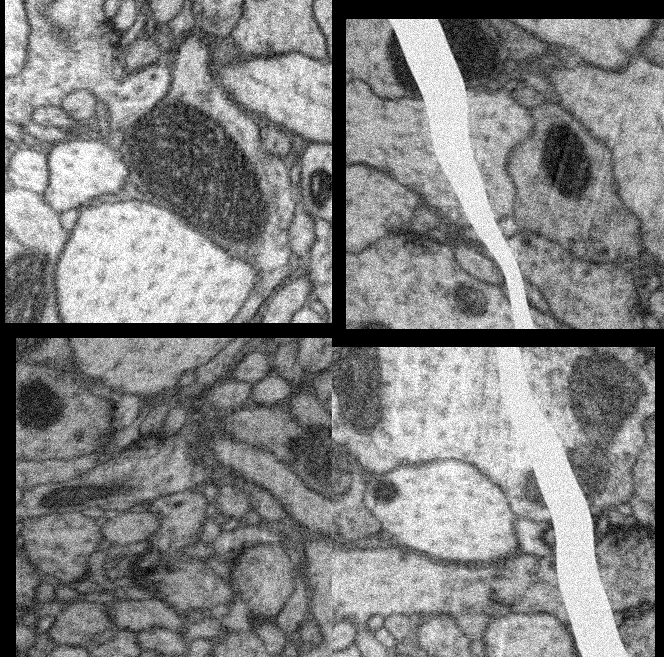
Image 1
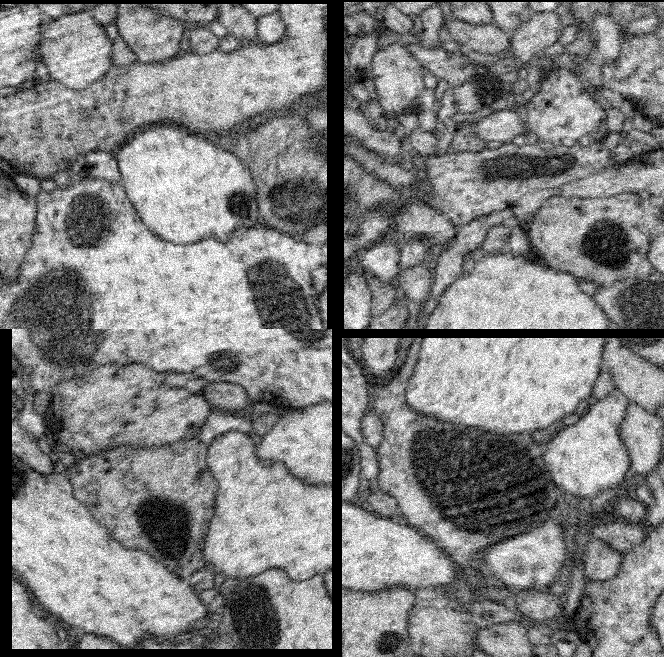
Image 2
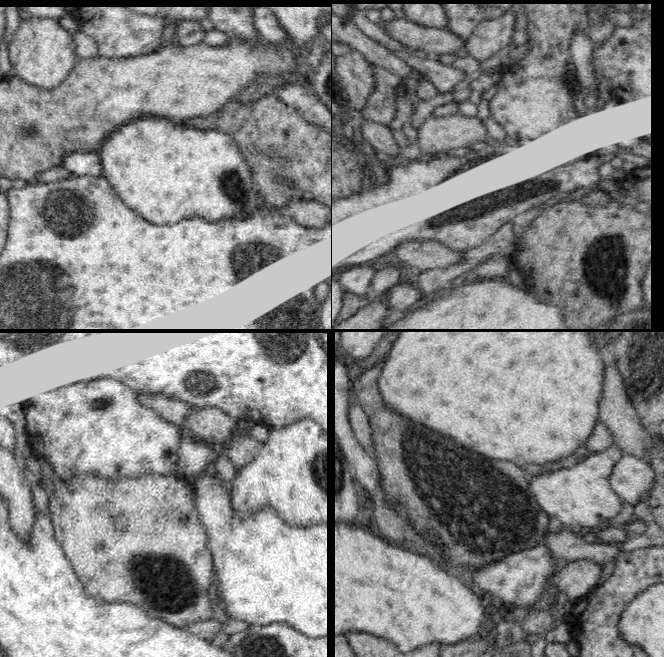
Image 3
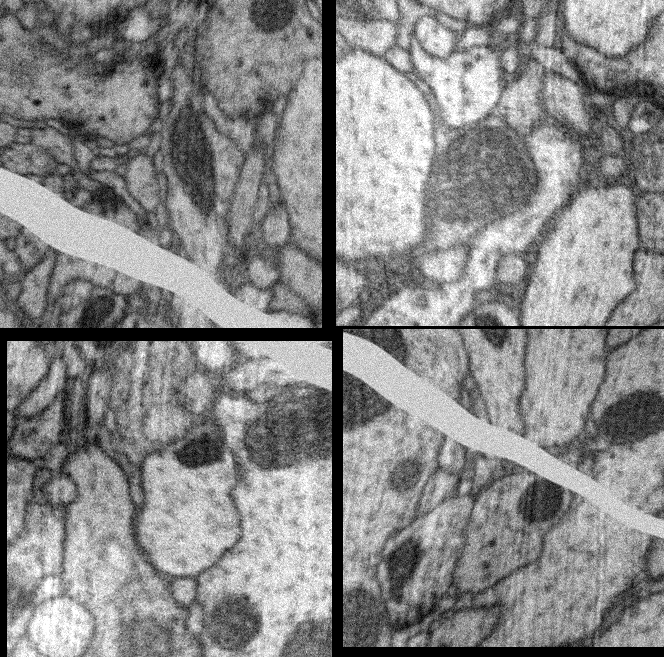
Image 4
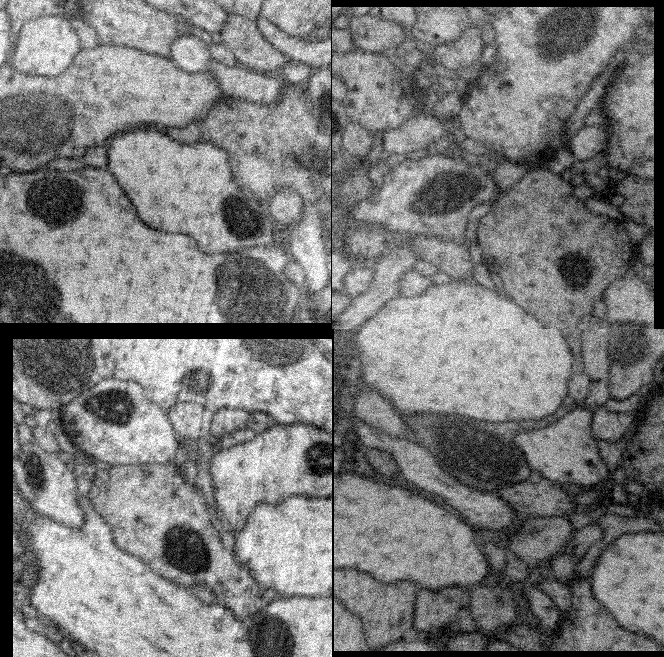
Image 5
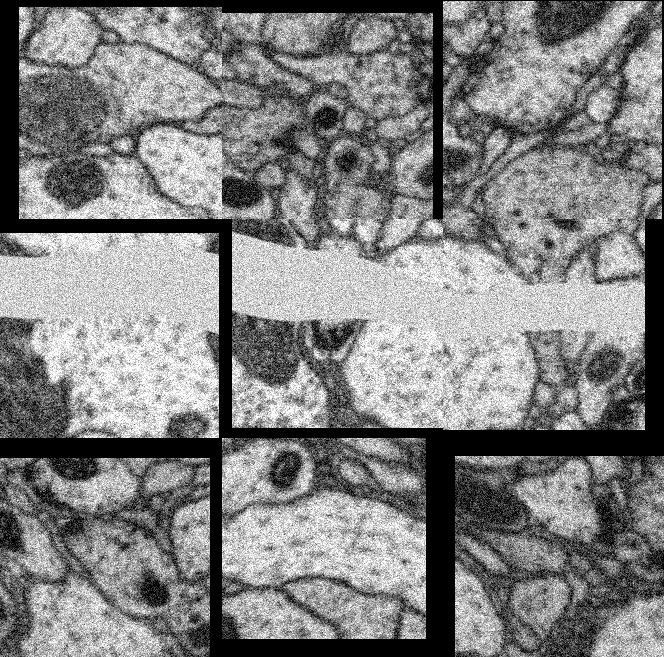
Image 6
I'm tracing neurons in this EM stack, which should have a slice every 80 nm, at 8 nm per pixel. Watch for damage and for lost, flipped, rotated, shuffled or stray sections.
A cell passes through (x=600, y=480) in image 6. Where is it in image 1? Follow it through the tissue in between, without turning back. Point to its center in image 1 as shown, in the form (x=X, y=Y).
(x=28, y=170)

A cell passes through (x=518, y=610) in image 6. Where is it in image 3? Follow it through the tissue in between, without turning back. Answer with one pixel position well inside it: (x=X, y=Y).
(x=577, y=579)

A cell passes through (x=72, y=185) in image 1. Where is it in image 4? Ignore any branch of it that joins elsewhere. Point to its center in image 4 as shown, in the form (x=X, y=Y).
(x=465, y=83)

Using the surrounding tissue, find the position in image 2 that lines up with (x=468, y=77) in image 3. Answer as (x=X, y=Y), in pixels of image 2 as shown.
(x=501, y=73)

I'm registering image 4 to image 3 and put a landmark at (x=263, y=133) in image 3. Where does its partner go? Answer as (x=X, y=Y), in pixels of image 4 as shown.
(x=139, y=421)

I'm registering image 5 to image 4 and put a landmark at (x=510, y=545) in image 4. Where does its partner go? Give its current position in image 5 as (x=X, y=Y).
(x=132, y=517)

